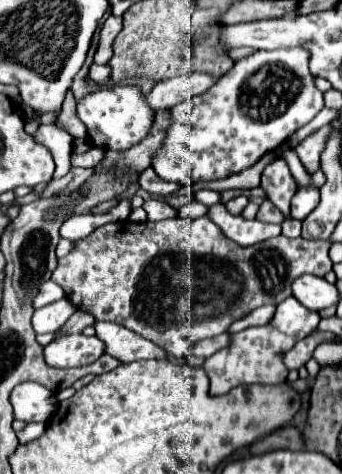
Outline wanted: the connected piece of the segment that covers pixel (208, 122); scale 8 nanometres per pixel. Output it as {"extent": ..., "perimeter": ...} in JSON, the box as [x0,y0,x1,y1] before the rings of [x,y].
{"extent":[151,47,323,187],"perimeter":[[[283,47],[273,51],[255,51],[239,59],[229,73],[225,73],[209,91],[193,95],[187,101],[171,107],[171,127],[165,133],[163,145],[151,157],[151,167],[165,181],[191,187],[199,181],[225,179],[233,173],[253,167],[265,153],[285,143],[297,129],[307,125],[323,109],[323,93],[315,87],[309,73],[309,53],[301,47]]]}

